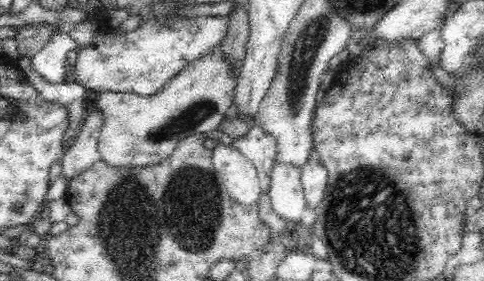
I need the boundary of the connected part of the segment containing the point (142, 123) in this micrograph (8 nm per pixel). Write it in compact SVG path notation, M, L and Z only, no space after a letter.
M215 50L183 68L156 94L147 97L108 91L95 94L95 106L104 117L98 139L101 160L109 166L143 169L169 158L184 138L218 129L226 112L234 106L239 76L237 70L241 69Z

